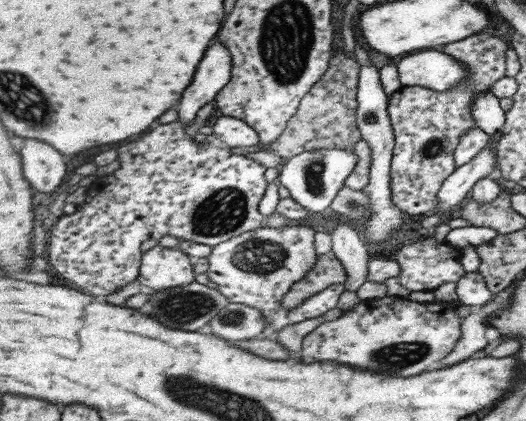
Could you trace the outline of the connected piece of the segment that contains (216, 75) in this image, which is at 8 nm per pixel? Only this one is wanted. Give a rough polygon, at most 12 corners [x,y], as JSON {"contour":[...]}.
{"contour":[[225,44],[207,51],[195,83],[183,93],[179,120],[190,124],[231,81]]}

